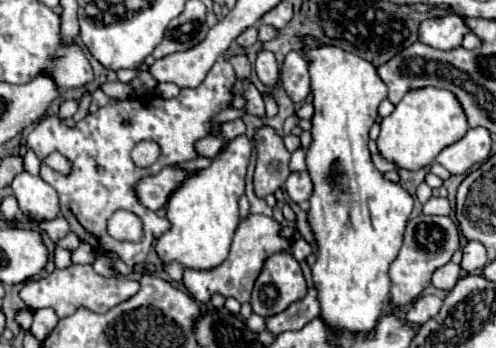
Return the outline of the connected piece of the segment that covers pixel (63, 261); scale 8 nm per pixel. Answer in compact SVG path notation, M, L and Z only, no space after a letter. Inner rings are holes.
M57 247L57 249L55 249L55 255L53 255L53 261L55 261L55 265L57 265L59 269L71 267L71 265L73 265L73 261L71 261L71 251Z

